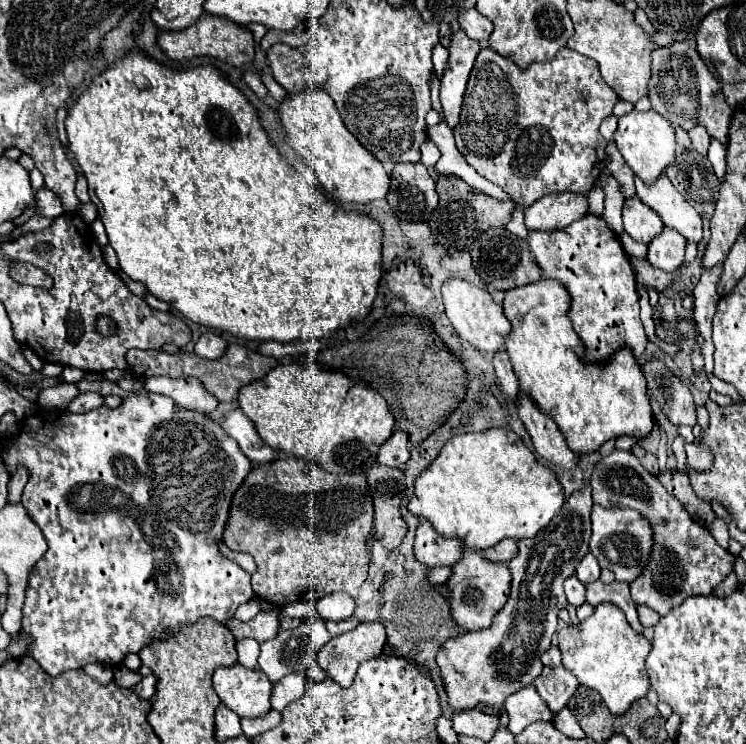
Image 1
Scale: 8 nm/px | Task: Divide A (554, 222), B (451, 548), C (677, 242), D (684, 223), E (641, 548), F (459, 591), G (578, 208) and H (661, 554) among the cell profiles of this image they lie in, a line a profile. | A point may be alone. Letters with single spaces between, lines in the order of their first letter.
A G
B
C
D
E
F
H

